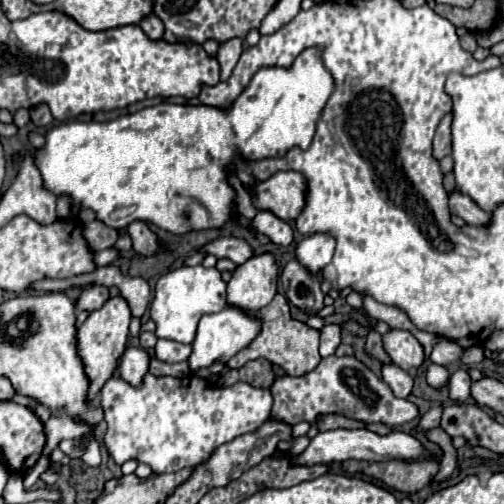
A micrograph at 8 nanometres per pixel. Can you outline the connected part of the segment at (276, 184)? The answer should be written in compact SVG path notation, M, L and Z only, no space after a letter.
M277 172L269 176L265 182L257 182L255 186L245 186L249 192L251 202L257 210L269 210L281 220L295 220L305 204L305 178L299 172Z

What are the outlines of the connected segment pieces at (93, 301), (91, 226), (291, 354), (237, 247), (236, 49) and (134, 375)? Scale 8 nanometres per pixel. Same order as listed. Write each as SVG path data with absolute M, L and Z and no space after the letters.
M87 286L77 296L77 310L87 310L87 312L99 310L107 298L109 298L109 292L105 286Z
M89 222L89 224L83 224L83 238L89 242L89 250L97 252L97 250L105 250L105 248L111 248L115 244L115 240L119 238L117 230L113 228L107 228L105 224L101 222Z
M277 294L269 306L261 308L257 312L257 318L261 322L261 332L255 336L255 340L249 346L245 346L241 352L237 352L227 362L229 368L241 368L245 362L257 360L257 358L267 358L271 364L281 366L285 370L285 374L289 374L289 376L301 376L301 374L307 374L309 370L317 368L319 332L313 328L307 328L303 322L297 322L291 318L289 302L283 294Z
M229 236L229 238L219 238L203 248L203 252L209 252L217 258L229 258L235 266L245 264L249 258L253 258L255 250L249 246L249 242Z
M233 38L219 46L217 62L221 66L221 82L225 82L225 78L229 78L229 74L233 72L233 66L237 64L241 52L243 52L243 42L239 38Z
M129 346L117 364L117 374L129 382L131 386L139 386L143 382L143 376L147 374L149 368L149 354L143 348L137 346Z

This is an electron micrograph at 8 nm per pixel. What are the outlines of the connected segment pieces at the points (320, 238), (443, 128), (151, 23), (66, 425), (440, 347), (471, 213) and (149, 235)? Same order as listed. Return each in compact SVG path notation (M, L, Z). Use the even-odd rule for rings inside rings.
M313 234L303 238L295 248L295 258L305 266L305 270L317 274L321 272L333 258L335 240L329 234Z
M447 114L437 132L435 132L435 140L433 140L433 158L435 160L443 160L445 156L451 154L451 114Z
M151 14L149 18L145 18L145 20L141 22L141 30L143 30L149 38L153 38L155 42L161 40L161 38L163 38L163 32L165 32L163 22L161 22L155 14Z
M53 416L45 422L45 436L47 436L47 444L45 444L45 454L49 454L53 448L57 448L57 444L67 438L67 440L73 440L75 436L81 436L85 434L89 428L79 424L79 422L73 422L73 418L65 418L65 416Z
M451 340L439 342L439 344L435 344L435 348L431 352L431 362L435 362L435 364L455 364L455 362L461 360L463 352L465 350L457 342L451 342Z
M459 192L451 194L449 210L451 210L451 214L457 214L471 226L489 226L489 222L491 222L491 214L483 212L469 196L459 194Z
M131 222L127 226L127 234L131 236L133 240L133 248L139 252L139 254L153 254L157 248L161 248L163 244L159 242L159 238L145 226L145 222Z

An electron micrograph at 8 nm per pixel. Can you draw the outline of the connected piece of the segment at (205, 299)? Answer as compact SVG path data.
M199 264L199 266L183 266L163 274L157 280L155 296L151 300L149 312L151 312L151 320L157 326L155 328L157 338L191 344L197 332L199 318L203 314L221 312L225 306L227 306L225 282L221 280L221 272L217 268L205 268Z

